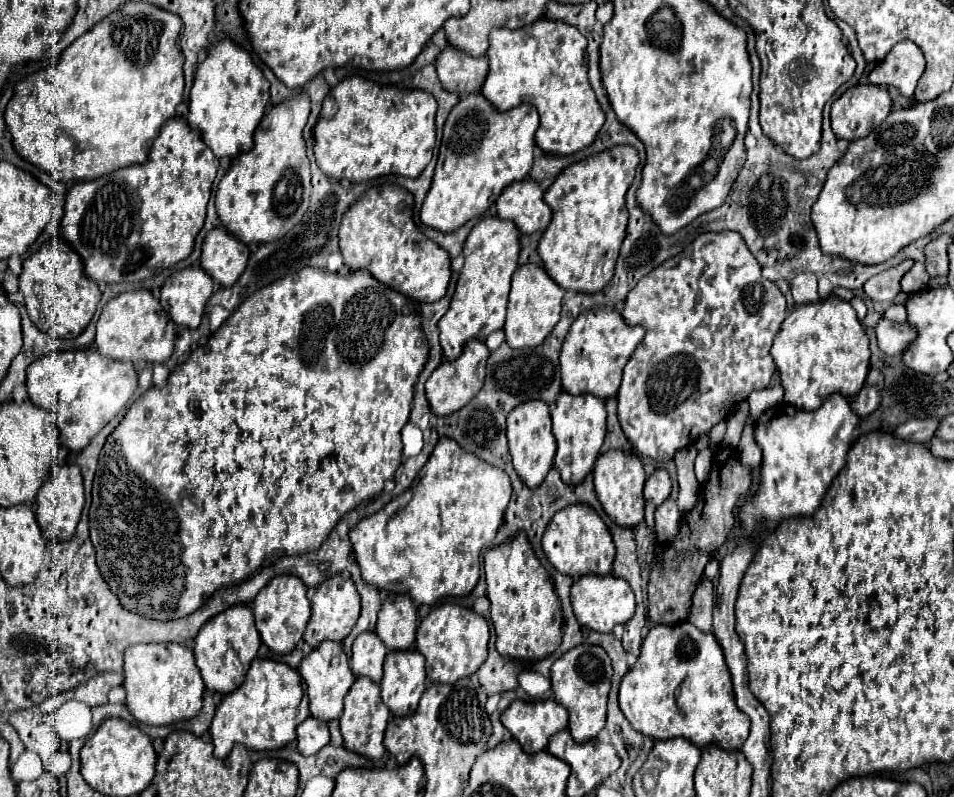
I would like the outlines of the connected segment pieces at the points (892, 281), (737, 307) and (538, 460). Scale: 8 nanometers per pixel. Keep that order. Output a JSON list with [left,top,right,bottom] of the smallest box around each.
[[863,261,913,303],[617,231,787,461],[507,399,557,489]]

